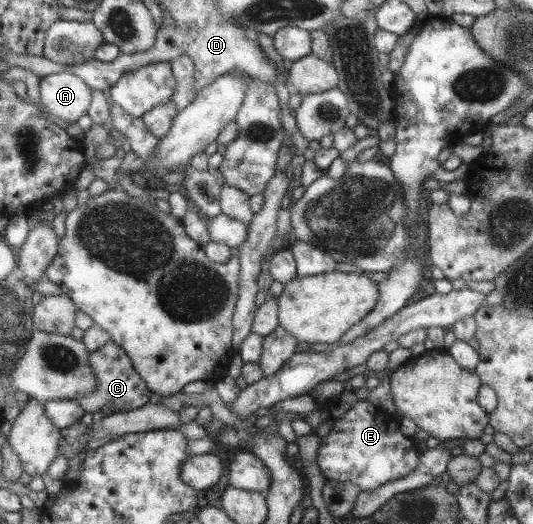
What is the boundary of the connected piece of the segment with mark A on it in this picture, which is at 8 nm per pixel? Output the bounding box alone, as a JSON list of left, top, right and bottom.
[39,71,92,122]

